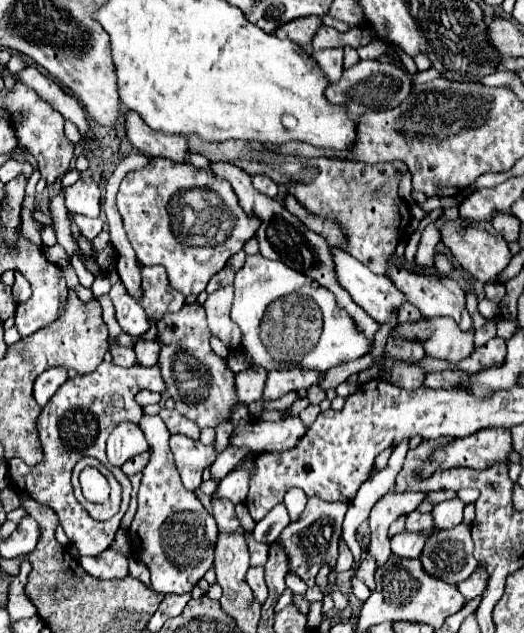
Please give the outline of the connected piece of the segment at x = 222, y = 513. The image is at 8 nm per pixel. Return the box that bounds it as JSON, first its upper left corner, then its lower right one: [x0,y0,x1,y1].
[212,499,246,535]

